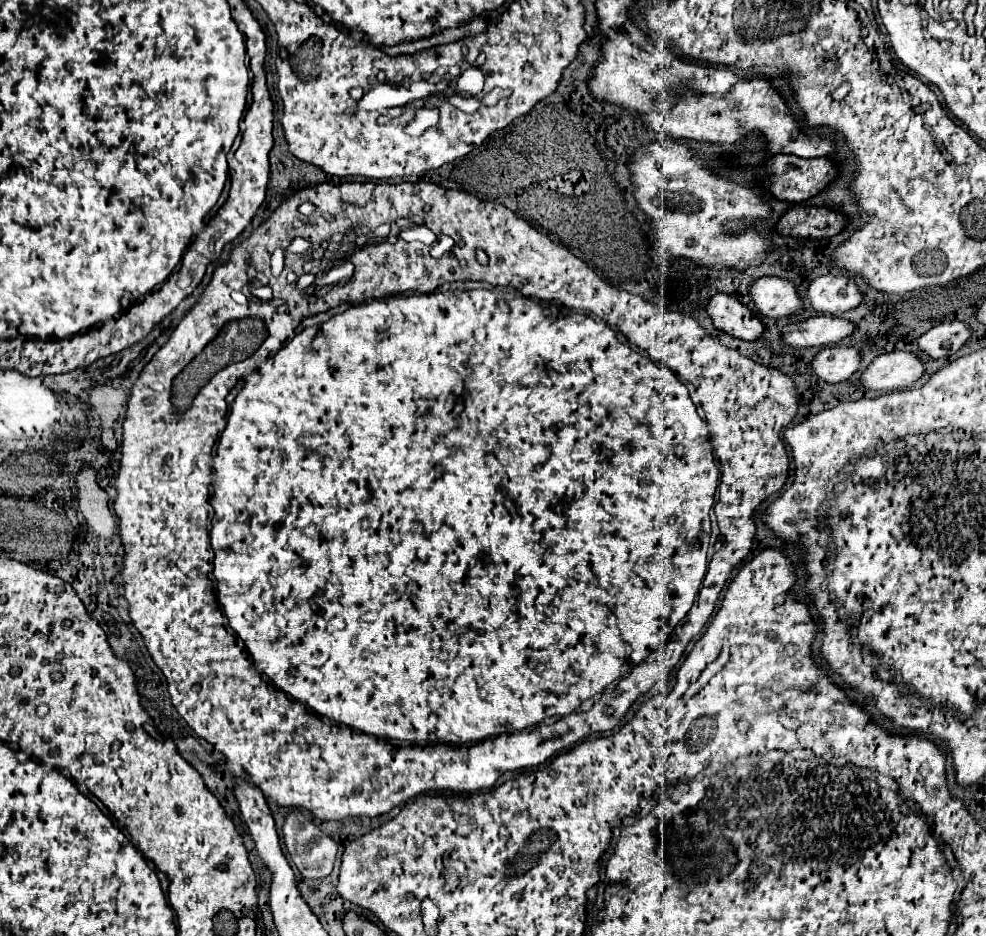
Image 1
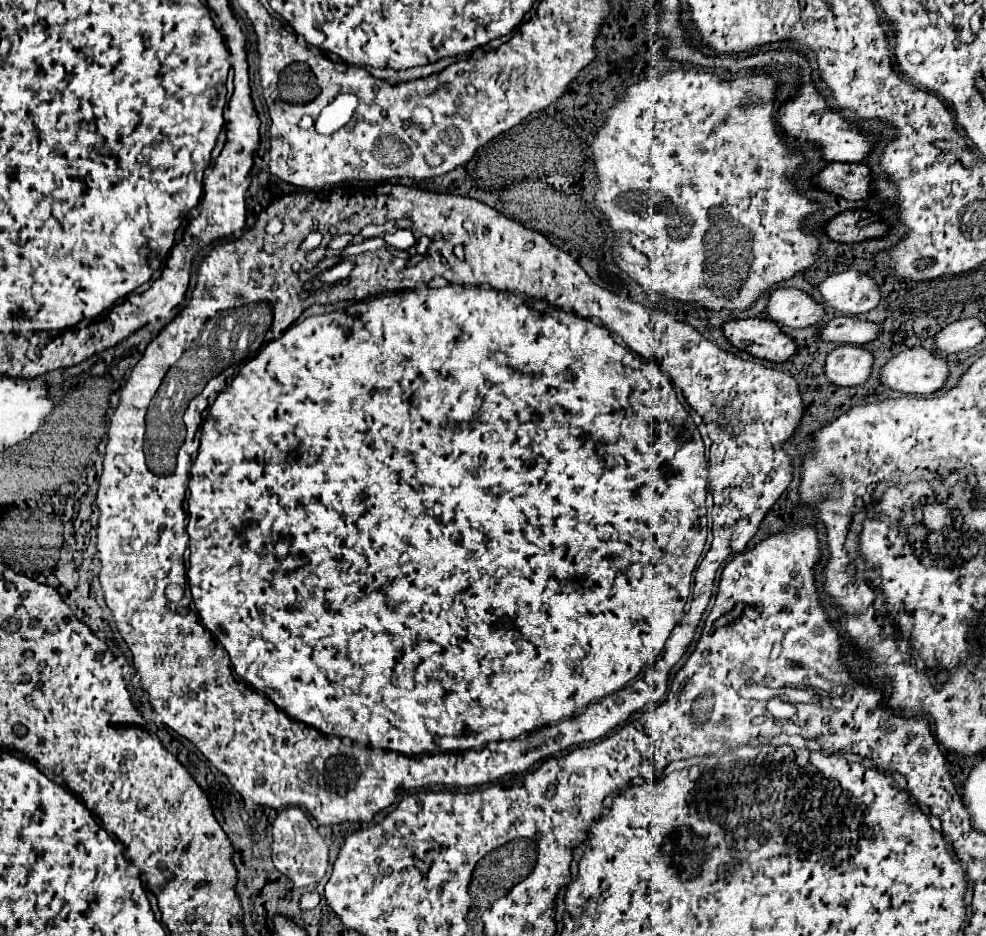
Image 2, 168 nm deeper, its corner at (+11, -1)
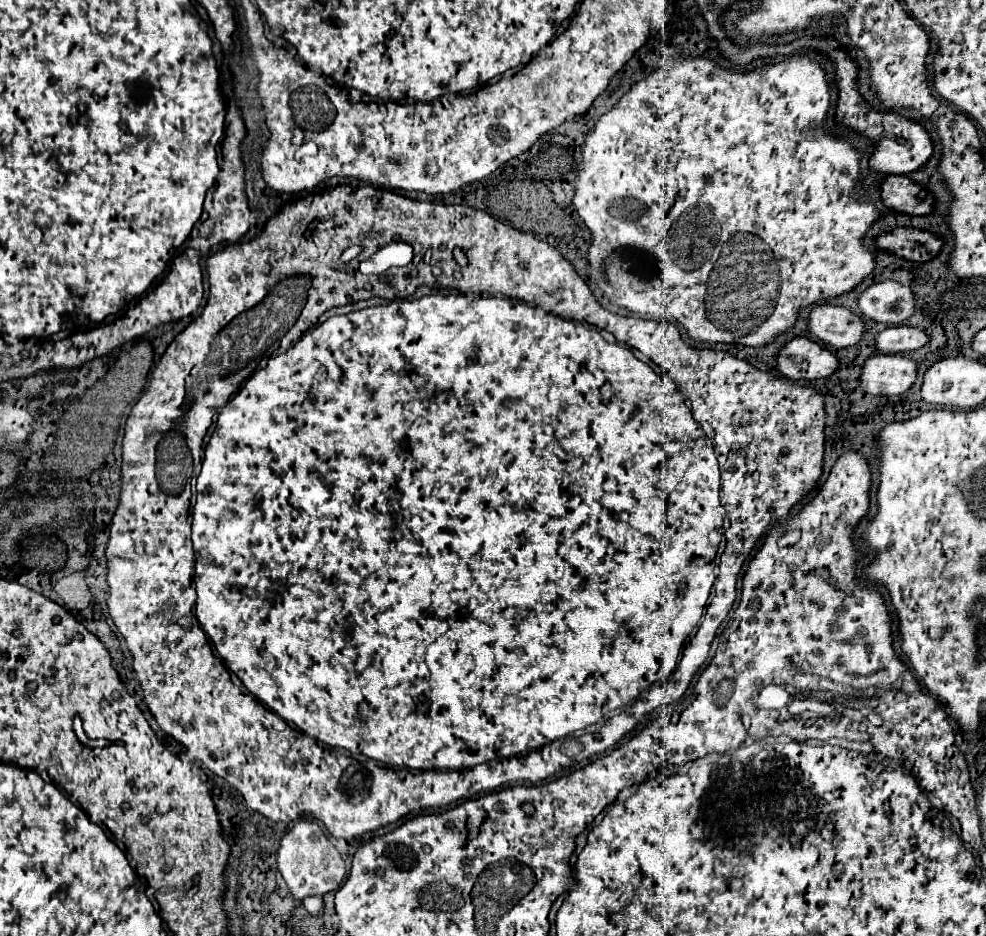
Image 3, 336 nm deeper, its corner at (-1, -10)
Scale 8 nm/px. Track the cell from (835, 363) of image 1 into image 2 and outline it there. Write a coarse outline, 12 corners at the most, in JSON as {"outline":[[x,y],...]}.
{"outline":[[838,346],[824,362],[836,386],[866,382],[874,358],[860,346]]}

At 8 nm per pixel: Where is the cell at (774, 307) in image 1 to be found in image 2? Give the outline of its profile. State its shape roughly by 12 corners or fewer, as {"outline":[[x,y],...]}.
{"outline":[[776,288],[766,314],[778,326],[806,328],[824,310],[798,288]]}

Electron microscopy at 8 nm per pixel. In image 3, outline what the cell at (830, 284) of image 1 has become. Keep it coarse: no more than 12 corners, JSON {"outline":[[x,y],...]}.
{"outline":[[896,281],[868,287],[860,311],[886,325],[914,315],[910,287]]}

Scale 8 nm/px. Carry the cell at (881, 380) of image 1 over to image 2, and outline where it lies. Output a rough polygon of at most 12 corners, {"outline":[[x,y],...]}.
{"outline":[[922,348],[896,354],[882,386],[920,396],[942,388],[946,362]]}

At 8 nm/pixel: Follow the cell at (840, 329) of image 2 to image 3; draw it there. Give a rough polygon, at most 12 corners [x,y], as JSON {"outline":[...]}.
{"outline":[[896,325],[876,337],[880,353],[910,353],[928,343],[922,329]]}

